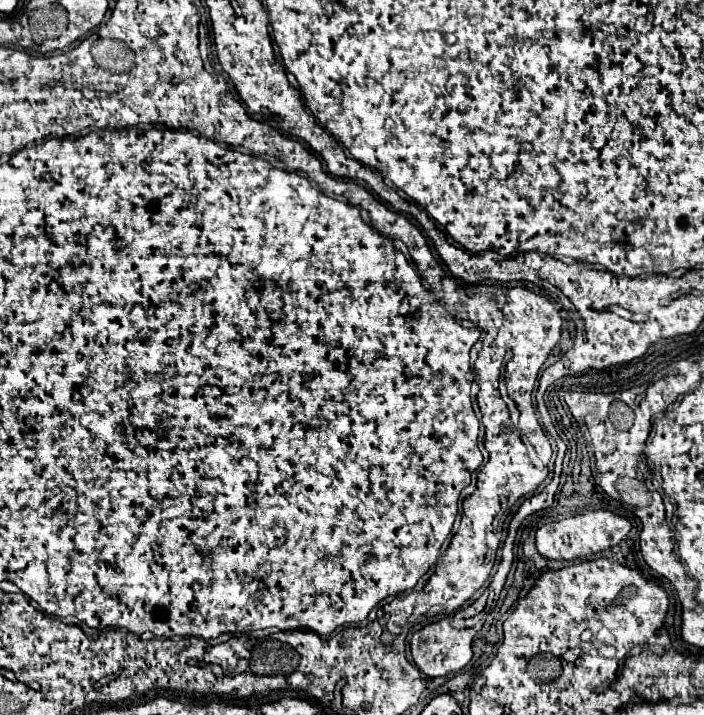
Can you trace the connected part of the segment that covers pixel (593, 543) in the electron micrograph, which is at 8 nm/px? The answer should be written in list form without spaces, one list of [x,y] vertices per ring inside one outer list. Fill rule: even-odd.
[[[603,509],[587,511],[581,515],[567,517],[567,519],[553,521],[553,523],[539,527],[535,533],[535,547],[547,559],[573,561],[579,557],[587,557],[587,555],[611,549],[629,533],[629,529],[631,529],[631,523],[627,519],[611,513],[611,511],[603,511]]]

